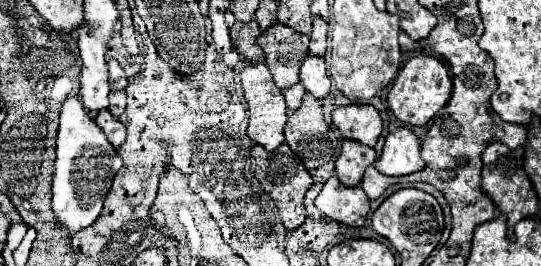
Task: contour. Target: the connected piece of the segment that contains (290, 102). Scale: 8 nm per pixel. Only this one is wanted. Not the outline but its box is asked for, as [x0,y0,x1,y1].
[282,83,306,111]

